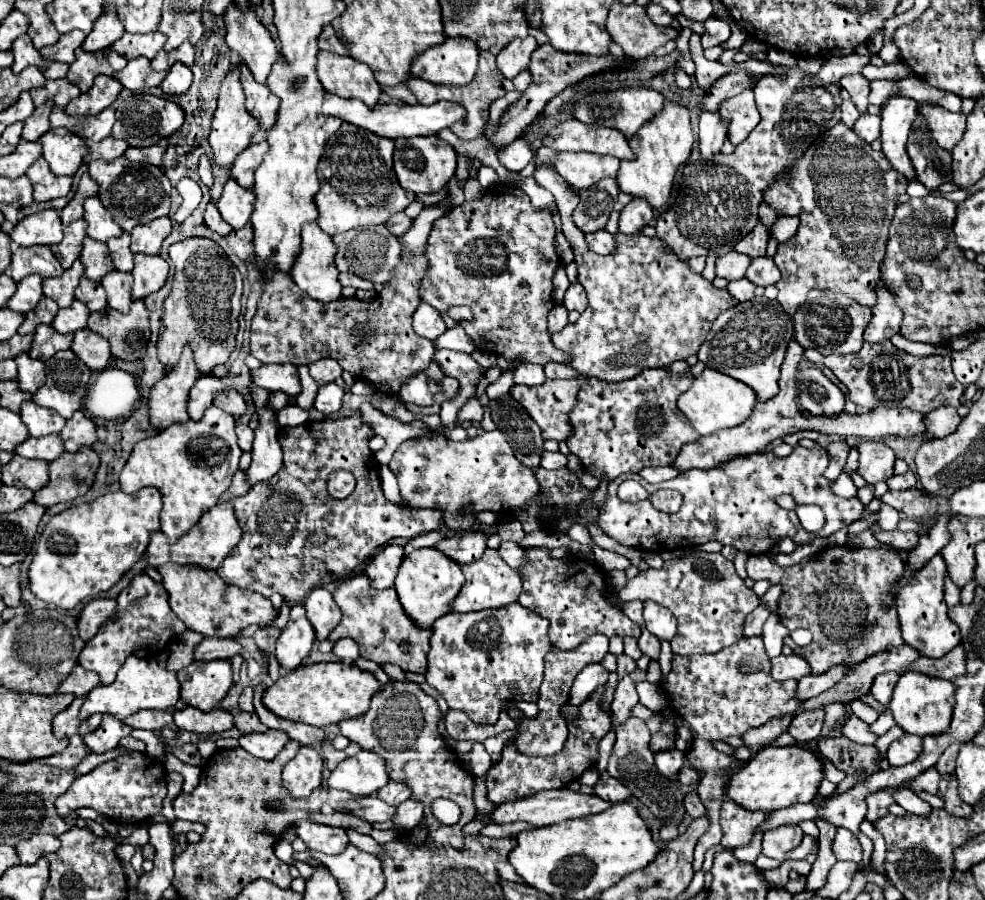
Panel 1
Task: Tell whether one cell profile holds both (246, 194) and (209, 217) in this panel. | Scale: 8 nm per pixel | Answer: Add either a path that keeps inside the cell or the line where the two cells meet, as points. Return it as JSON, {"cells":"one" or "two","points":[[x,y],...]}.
{"cells":"two","points":[[215,203],[217,209],[220,211],[221,217],[224,218],[224,220],[230,226],[232,226],[233,231]]}

